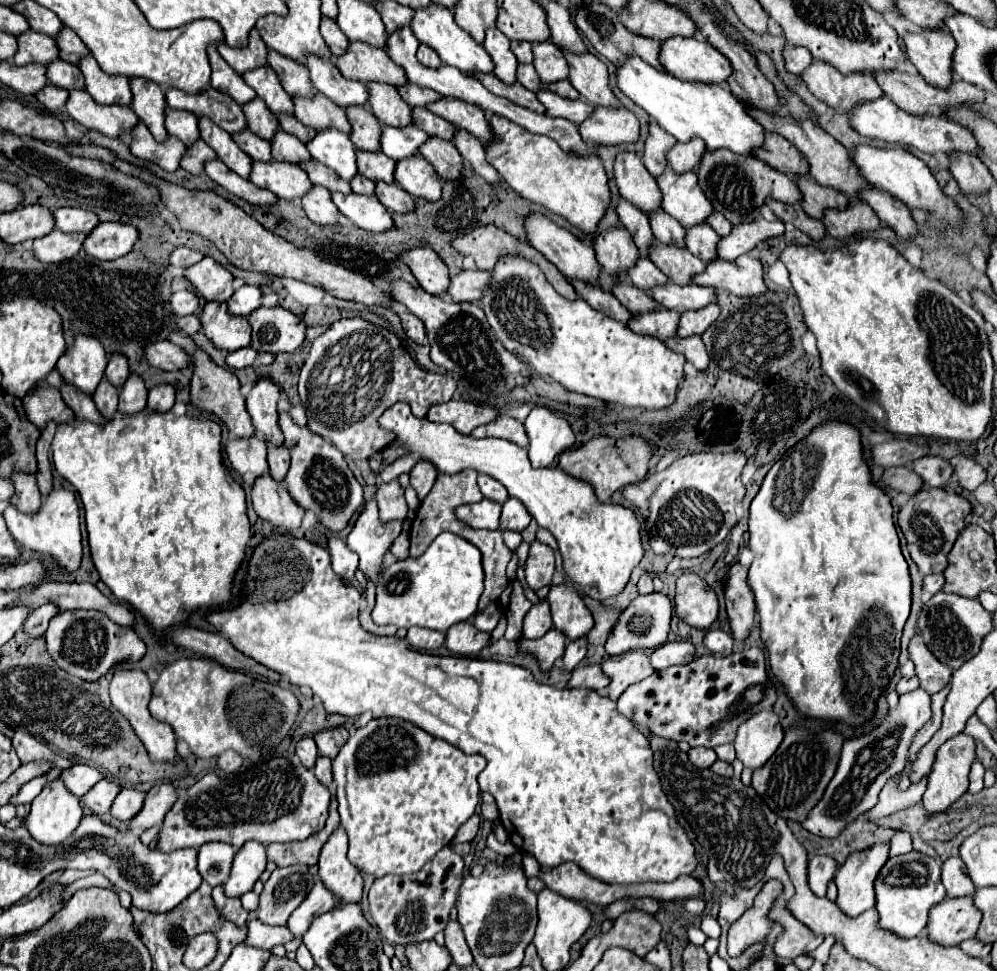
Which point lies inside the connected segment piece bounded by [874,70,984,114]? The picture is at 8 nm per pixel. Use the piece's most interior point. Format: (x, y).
(911, 92)

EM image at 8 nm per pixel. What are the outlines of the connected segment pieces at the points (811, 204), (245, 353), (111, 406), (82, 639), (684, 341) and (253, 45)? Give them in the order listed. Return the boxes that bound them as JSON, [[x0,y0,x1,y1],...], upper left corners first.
[[796,176,848,218],[226,346,274,370],[92,378,118,418],[46,610,146,682],[664,336,708,370],[218,28,268,72]]

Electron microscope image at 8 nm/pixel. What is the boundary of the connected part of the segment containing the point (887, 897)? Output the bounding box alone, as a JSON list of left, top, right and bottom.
[876,850,946,938]

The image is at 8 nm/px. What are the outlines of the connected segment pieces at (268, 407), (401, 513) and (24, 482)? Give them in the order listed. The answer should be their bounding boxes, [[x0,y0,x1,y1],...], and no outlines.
[[246,378,284,444],[376,480,408,522],[10,472,42,512]]

